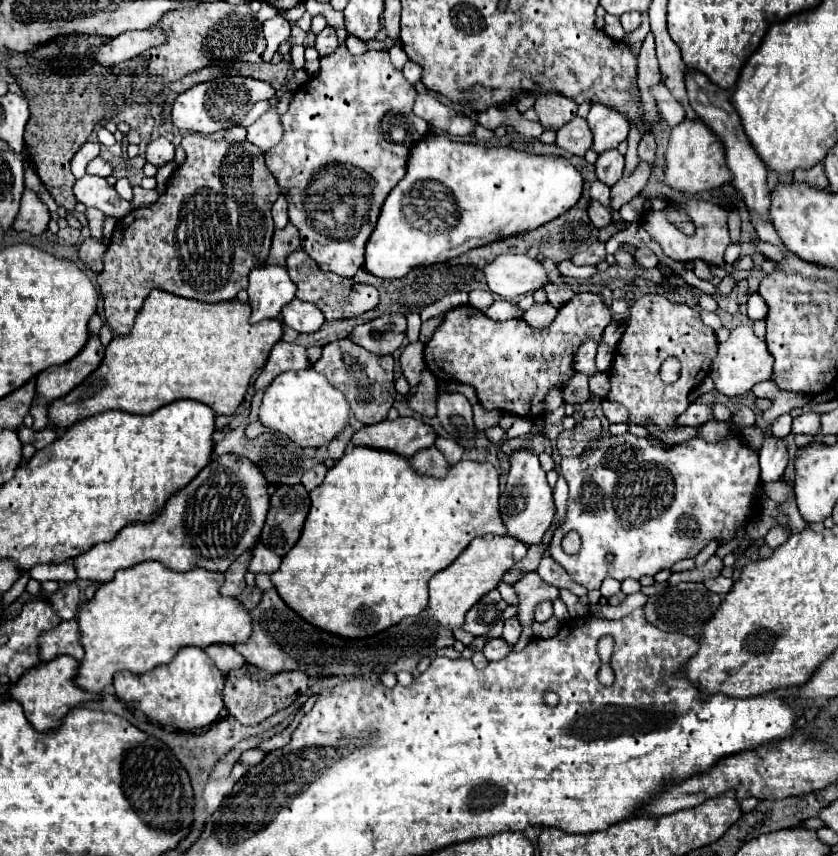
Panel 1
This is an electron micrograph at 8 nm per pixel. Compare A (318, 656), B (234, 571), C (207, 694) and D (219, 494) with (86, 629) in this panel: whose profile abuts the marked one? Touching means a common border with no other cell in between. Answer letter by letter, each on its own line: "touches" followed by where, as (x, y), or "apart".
A: touches (250, 632)
B: touches (225, 595)
C: touches (157, 665)
D: touches (165, 566)

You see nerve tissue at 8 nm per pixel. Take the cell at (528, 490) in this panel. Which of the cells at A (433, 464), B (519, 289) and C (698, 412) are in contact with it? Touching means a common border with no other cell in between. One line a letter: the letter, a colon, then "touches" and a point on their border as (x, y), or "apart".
A: apart
B: apart
C: apart

